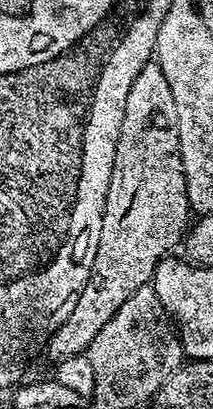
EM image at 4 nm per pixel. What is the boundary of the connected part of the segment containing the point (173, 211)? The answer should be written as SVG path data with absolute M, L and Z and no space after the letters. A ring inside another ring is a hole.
M156 61L146 63L127 93L127 105L123 109L123 129L119 129L119 141L115 149L115 165L111 169L111 181L107 189L107 201L103 209L103 229L99 229L99 245L87 277L87 285L79 292L79 301L71 309L71 317L59 325L54 335L49 336L47 352L53 361L83 355L88 352L95 333L119 313L119 305L135 293L135 289L146 286L152 280L153 271L165 256L173 251L172 247L182 242L190 226L191 208L187 197L185 174L179 153L179 129L175 117L175 97L171 97L171 85L163 77Z

